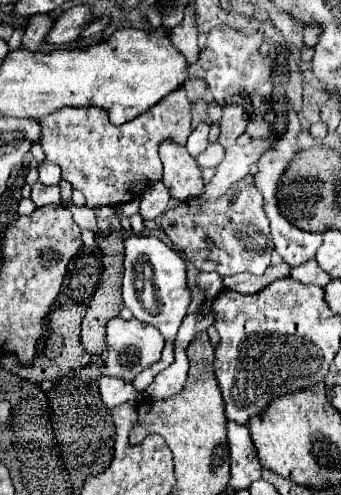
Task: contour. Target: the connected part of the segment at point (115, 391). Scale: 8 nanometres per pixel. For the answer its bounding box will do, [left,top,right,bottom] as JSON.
[99,375,141,409]

